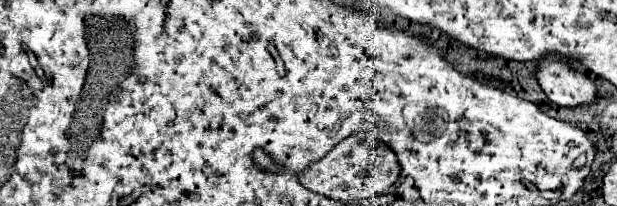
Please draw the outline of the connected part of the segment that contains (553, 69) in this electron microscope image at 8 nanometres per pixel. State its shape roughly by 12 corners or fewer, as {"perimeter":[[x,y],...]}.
{"perimeter":[[543,58],[535,76],[557,106],[589,106],[595,82]]}

